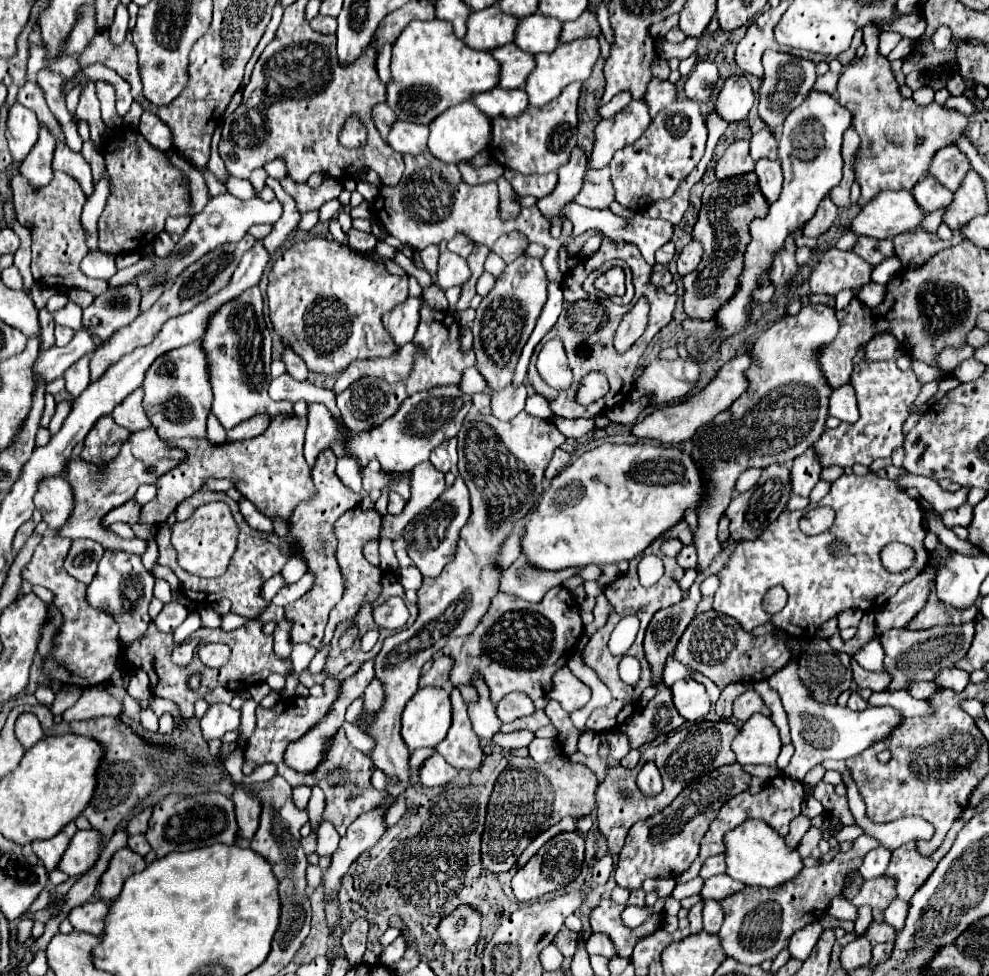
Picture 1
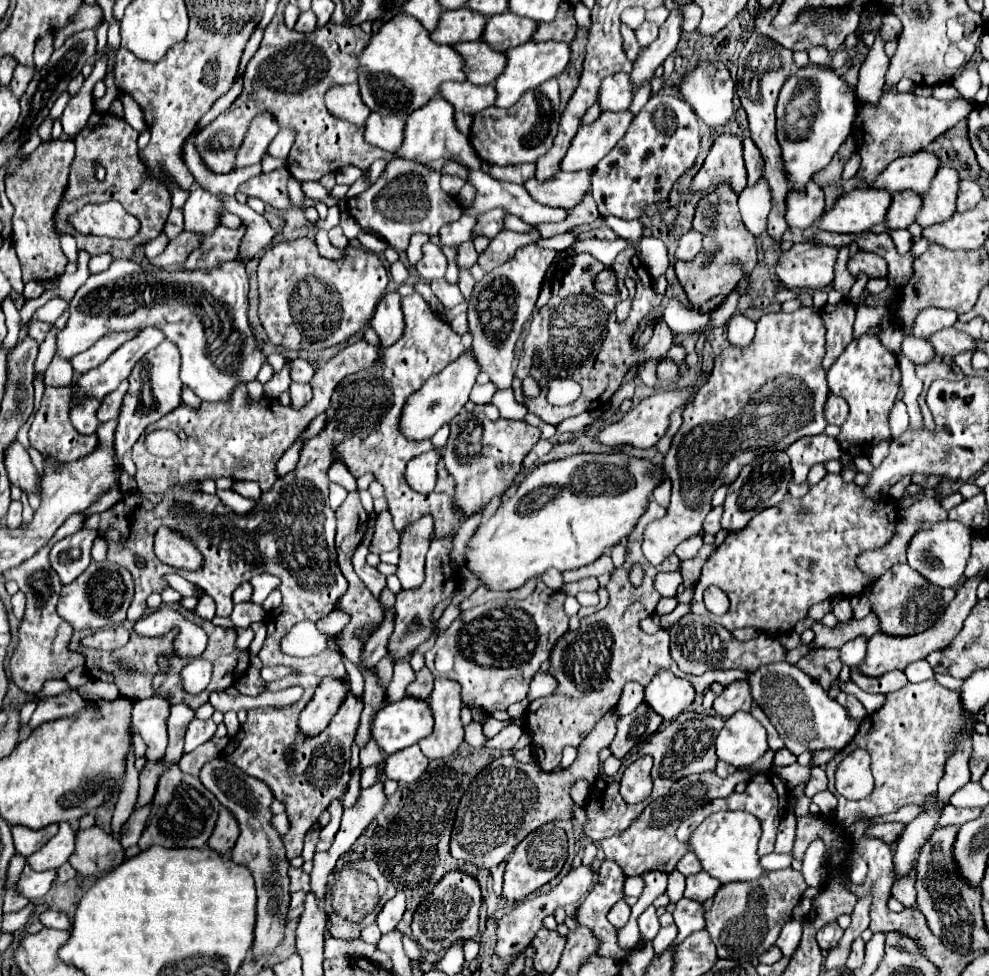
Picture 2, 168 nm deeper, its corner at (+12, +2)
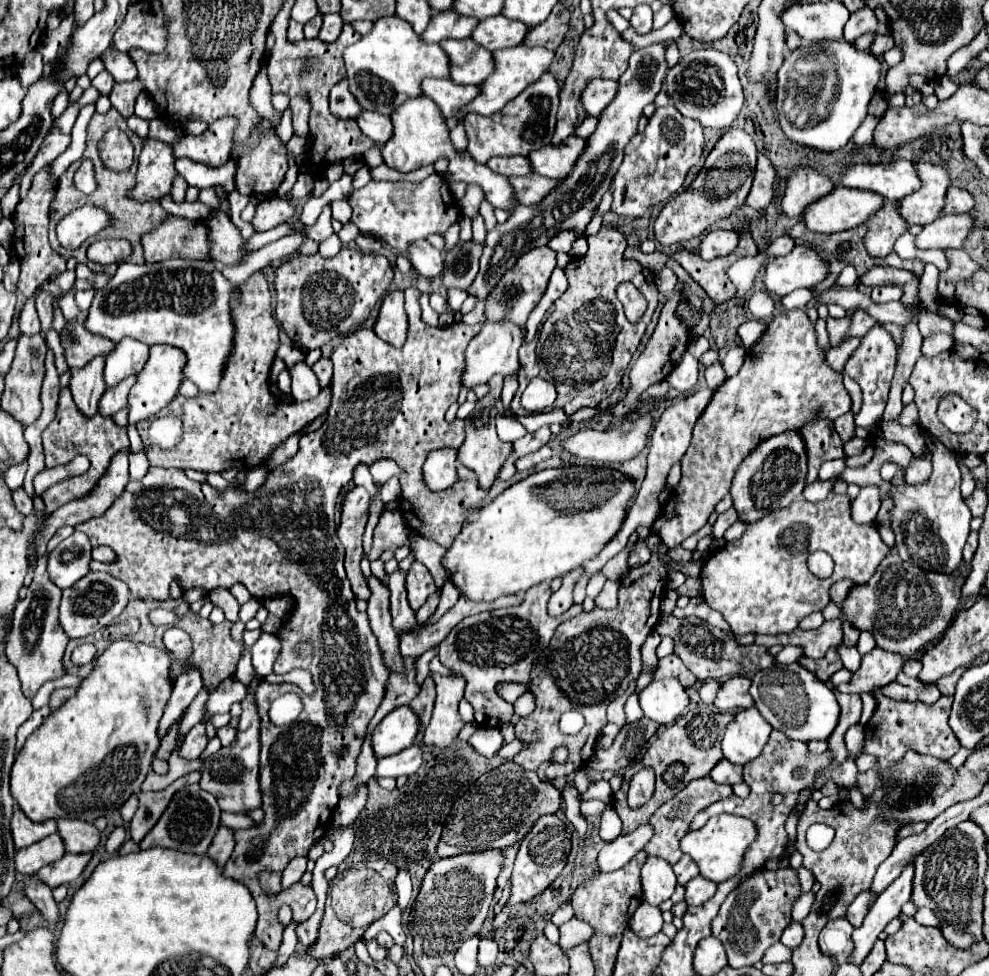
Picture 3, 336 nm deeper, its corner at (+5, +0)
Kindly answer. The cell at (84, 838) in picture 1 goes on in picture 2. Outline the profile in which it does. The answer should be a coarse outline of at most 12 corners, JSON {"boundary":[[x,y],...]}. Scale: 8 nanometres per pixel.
{"boundary":[[60,822],[58,834],[26,860],[34,870],[68,862],[76,832]]}

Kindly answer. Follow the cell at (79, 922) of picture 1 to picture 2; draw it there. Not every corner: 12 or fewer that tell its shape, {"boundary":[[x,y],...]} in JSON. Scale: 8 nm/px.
{"boundary":[[56,908],[42,912],[44,926],[72,930],[72,920]]}

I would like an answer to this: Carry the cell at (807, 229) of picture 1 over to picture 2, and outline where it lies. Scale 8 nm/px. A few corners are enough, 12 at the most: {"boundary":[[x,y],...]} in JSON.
{"boundary":[[788,192],[786,222],[810,228],[824,214],[824,192]]}

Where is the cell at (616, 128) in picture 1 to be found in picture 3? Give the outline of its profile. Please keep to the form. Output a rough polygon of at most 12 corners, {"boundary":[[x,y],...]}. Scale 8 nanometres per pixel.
{"boundary":[[565,138],[529,154],[535,174],[563,180],[583,138]]}

